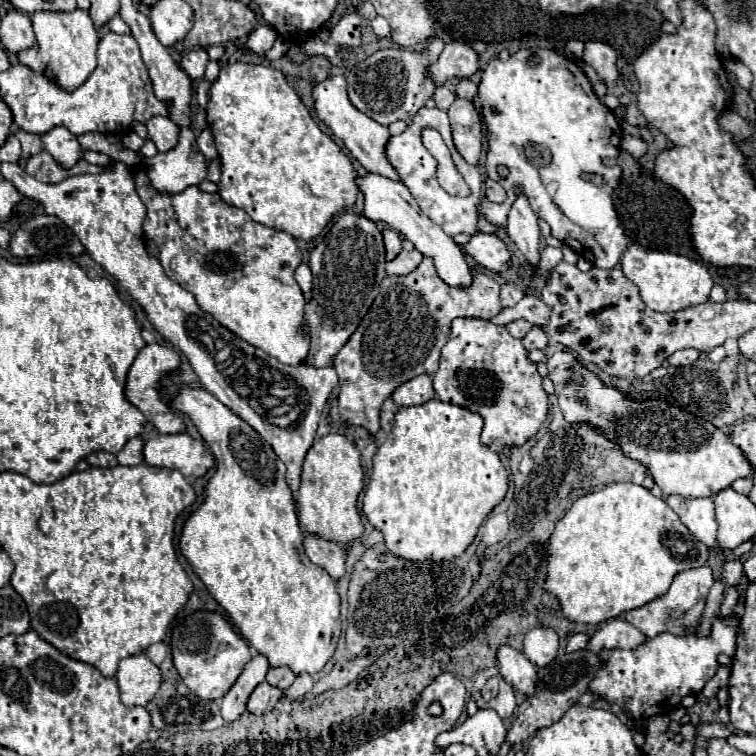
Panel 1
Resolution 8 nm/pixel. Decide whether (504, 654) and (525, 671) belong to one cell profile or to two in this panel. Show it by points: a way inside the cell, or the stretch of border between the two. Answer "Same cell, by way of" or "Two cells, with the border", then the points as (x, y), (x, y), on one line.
Same cell, by way of (524, 672)

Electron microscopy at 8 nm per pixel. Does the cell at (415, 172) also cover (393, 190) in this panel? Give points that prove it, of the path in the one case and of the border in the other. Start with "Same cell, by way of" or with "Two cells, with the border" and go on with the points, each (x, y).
Two cells, with the border (399, 180), (402, 181), (404, 186), (408, 187), (408, 190), (412, 193), (418, 206), (424, 211), (424, 214), (438, 225)

